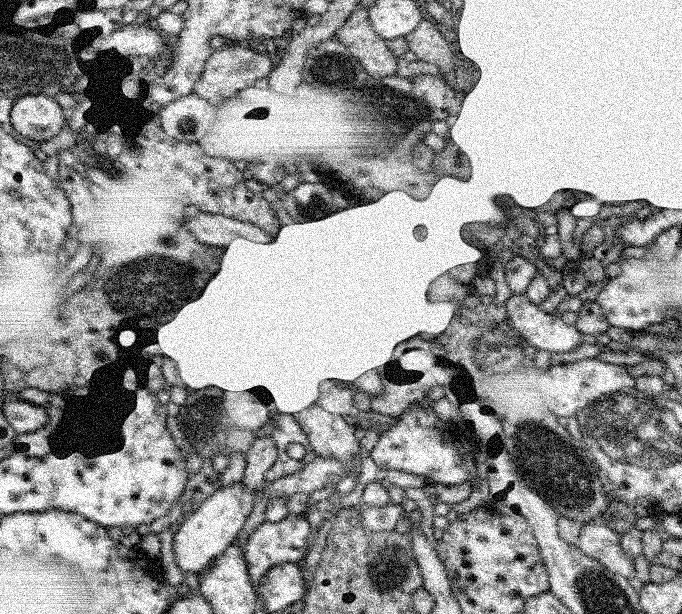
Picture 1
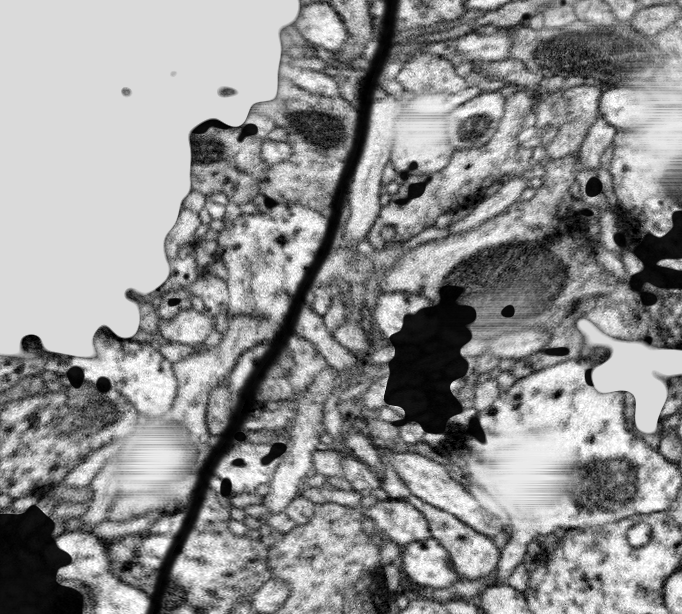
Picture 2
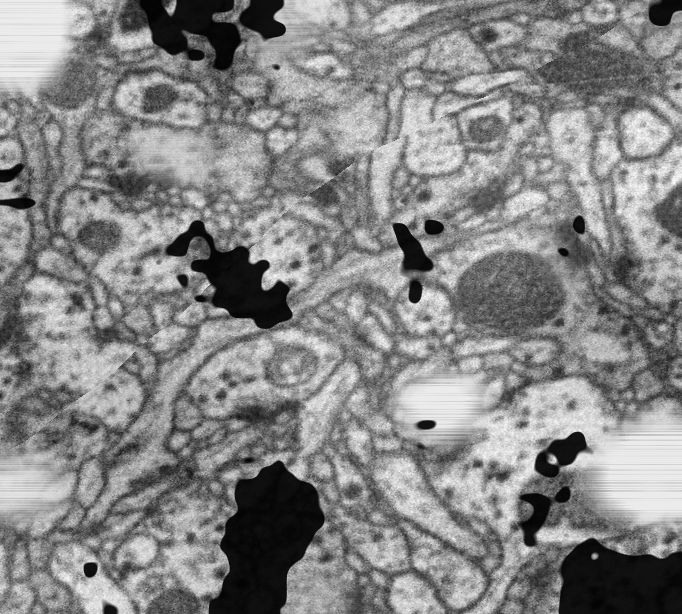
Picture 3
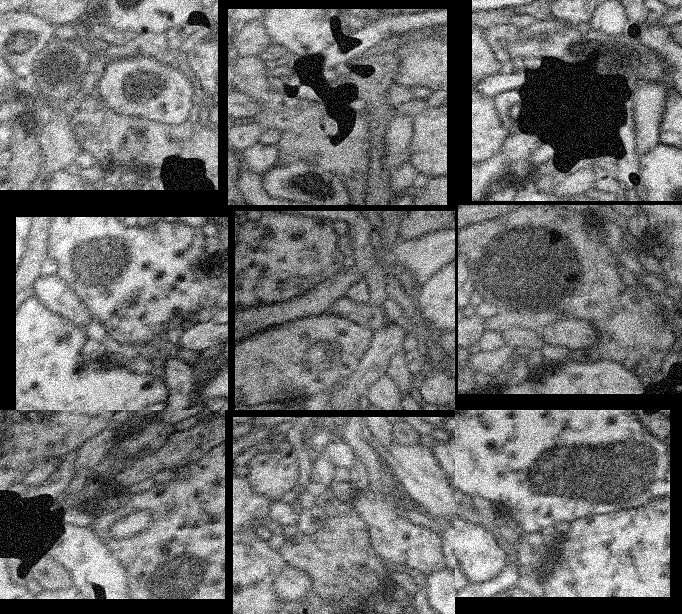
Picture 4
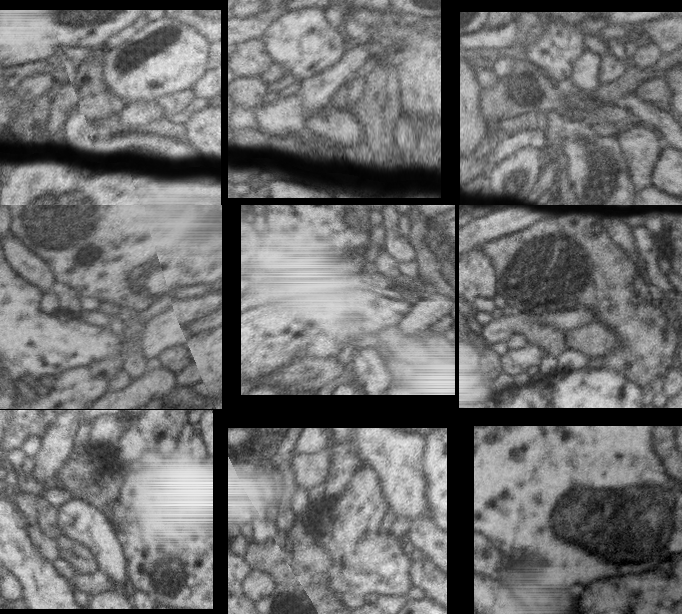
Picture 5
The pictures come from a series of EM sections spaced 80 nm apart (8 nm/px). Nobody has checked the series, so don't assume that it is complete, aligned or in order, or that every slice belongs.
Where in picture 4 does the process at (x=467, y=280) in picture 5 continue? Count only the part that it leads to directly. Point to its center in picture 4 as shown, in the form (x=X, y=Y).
(x=446, y=299)

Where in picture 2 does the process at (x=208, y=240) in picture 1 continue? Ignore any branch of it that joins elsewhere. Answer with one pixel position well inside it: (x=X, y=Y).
(x=508, y=194)

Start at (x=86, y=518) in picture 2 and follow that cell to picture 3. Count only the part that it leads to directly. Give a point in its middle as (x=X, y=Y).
(x=91, y=477)

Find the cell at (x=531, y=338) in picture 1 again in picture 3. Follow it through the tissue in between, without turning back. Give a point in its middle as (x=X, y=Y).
(x=166, y=336)

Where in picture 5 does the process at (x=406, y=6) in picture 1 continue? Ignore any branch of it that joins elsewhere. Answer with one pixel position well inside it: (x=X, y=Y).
(x=297, y=38)

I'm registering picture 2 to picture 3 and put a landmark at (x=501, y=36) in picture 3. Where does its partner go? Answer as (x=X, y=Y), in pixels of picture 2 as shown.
(x=470, y=52)

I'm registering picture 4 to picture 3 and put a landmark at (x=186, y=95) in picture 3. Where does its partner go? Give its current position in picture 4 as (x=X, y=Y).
(x=167, y=85)

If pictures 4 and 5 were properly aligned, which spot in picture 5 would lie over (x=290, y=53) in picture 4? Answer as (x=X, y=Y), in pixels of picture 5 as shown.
(x=292, y=73)

